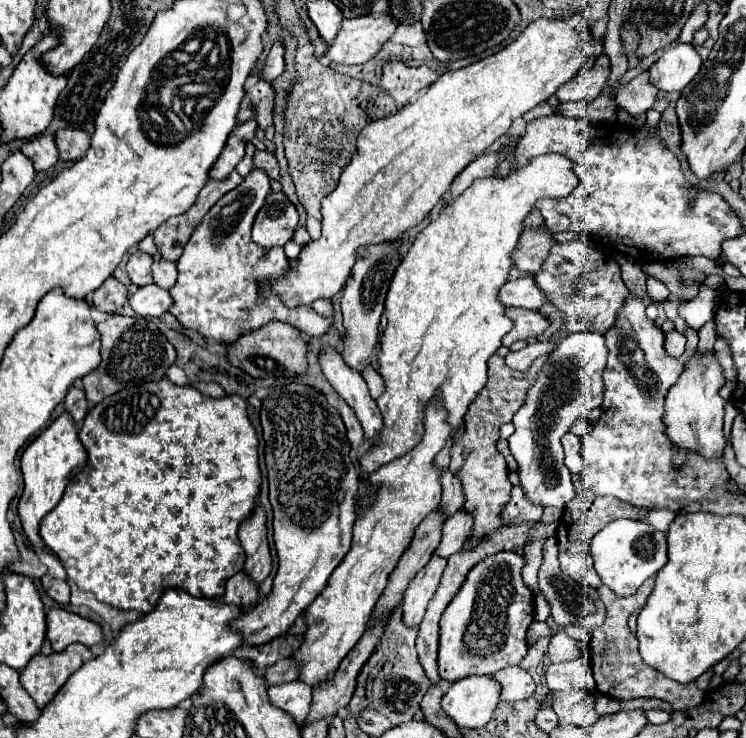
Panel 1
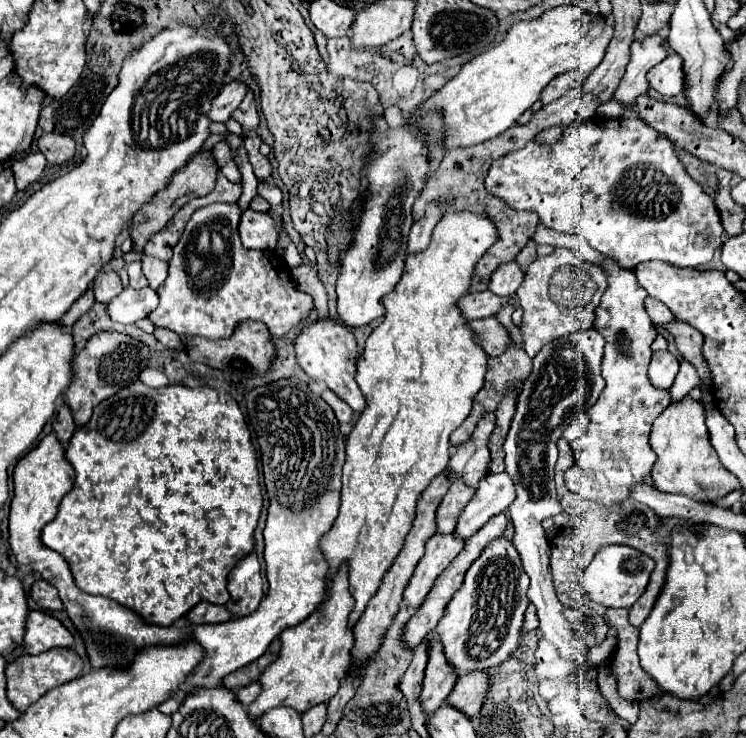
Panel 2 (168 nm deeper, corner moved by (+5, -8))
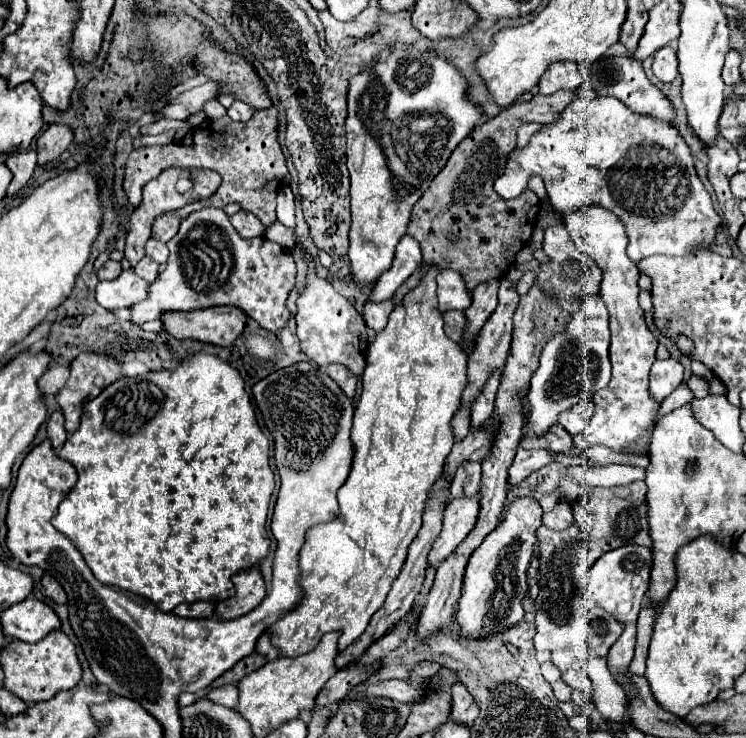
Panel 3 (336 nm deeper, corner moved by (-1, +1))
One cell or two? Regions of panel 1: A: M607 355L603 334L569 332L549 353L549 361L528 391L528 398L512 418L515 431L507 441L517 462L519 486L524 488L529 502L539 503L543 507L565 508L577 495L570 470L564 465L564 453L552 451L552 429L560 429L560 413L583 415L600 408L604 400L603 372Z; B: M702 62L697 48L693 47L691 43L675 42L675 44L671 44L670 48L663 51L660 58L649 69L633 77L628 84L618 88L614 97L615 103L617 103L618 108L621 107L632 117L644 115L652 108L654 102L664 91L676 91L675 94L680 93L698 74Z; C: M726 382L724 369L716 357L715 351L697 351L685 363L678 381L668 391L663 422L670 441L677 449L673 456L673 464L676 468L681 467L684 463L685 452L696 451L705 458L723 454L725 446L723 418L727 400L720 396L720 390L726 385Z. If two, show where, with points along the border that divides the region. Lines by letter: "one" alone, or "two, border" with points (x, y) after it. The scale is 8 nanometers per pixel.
A: one
B: two, border (647, 70), (648, 81), (660, 93)
C: one

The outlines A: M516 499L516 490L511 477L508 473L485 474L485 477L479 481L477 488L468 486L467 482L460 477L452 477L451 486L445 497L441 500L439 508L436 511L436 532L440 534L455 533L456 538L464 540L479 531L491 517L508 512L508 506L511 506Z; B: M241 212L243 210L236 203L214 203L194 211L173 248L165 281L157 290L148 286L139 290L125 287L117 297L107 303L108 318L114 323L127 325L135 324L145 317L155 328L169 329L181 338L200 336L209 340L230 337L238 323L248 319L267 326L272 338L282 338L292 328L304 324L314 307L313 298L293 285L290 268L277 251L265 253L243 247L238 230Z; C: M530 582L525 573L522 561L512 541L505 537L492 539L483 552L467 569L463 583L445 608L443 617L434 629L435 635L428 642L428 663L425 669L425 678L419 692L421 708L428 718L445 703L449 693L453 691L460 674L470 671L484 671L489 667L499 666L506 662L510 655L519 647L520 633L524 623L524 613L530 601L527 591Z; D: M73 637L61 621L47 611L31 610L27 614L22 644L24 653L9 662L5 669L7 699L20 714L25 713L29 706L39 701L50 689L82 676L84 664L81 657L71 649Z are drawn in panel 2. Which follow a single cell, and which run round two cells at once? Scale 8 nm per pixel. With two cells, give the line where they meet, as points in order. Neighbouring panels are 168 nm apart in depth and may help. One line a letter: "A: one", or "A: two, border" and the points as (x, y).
A: two, border (475, 489), (470, 501), (462, 509), (455, 523), (454, 531)
B: two, border (156, 290), (158, 302), (145, 317)
C: two, border (435, 636), (442, 644), (446, 660), (459, 674)
D: two, border (70, 647), (53, 646), (37, 654), (24, 653)

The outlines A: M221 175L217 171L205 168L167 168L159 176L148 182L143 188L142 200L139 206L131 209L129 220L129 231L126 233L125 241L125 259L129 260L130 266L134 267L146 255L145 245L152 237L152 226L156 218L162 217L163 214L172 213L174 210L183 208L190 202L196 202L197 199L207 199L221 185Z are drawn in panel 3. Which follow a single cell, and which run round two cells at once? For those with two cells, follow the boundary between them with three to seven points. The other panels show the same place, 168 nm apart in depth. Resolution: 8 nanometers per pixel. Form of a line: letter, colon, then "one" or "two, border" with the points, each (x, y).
A: one

